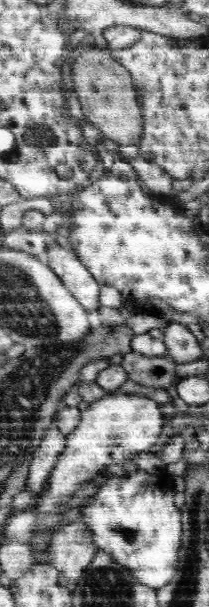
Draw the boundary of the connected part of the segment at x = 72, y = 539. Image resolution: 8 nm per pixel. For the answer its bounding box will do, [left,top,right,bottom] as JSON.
[48,518,97,583]

